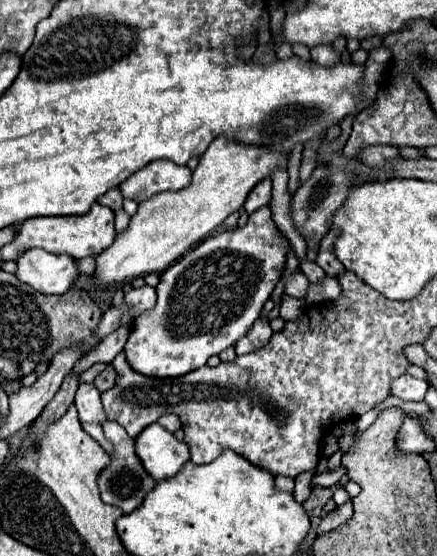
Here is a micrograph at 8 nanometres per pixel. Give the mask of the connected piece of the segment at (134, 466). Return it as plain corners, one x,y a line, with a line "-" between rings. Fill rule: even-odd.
105,421
103,429
105,437
113,443
113,461
99,473
97,479
101,499
103,503
119,507
123,513
131,513
135,507
141,505
143,497
153,489
155,479
151,479
151,475
147,475
147,471
139,463
139,457
135,455
135,441
123,431
123,427
119,427
115,421

